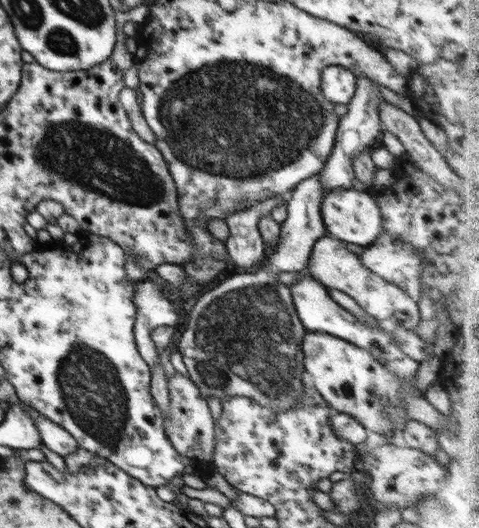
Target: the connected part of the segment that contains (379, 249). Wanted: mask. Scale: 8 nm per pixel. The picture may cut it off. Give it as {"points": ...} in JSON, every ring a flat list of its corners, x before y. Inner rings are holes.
{"points":[[380,233,372,243,363,247,359,258,370,271,420,302,423,257,409,243,396,239,391,233]]}

